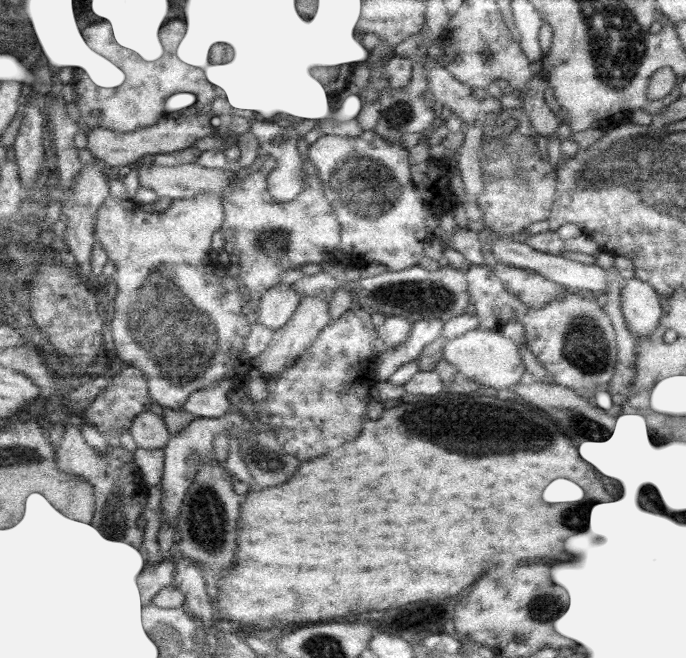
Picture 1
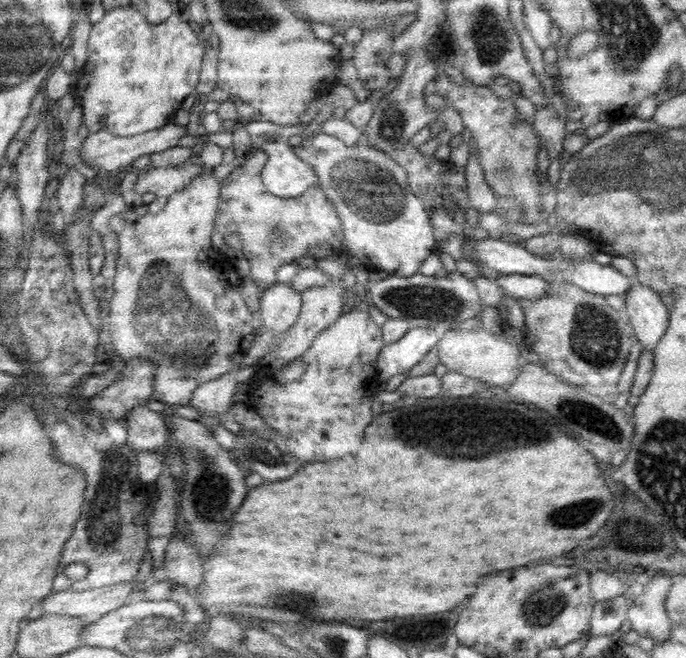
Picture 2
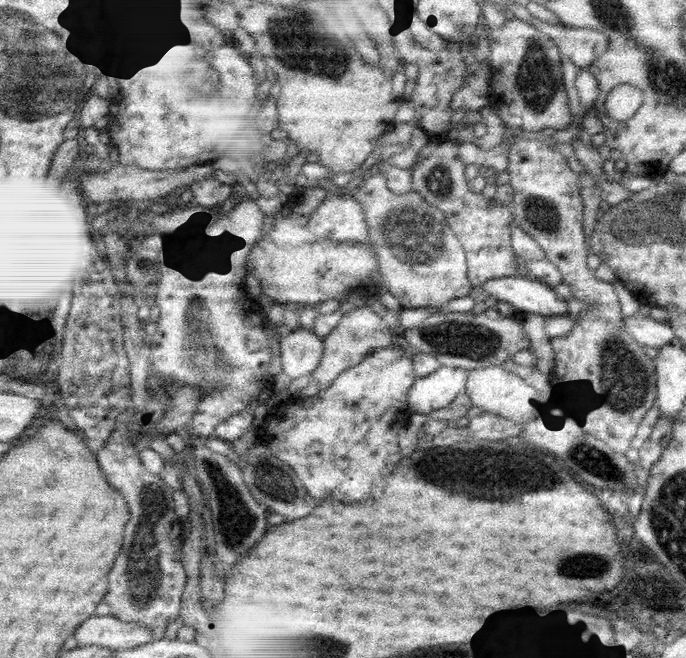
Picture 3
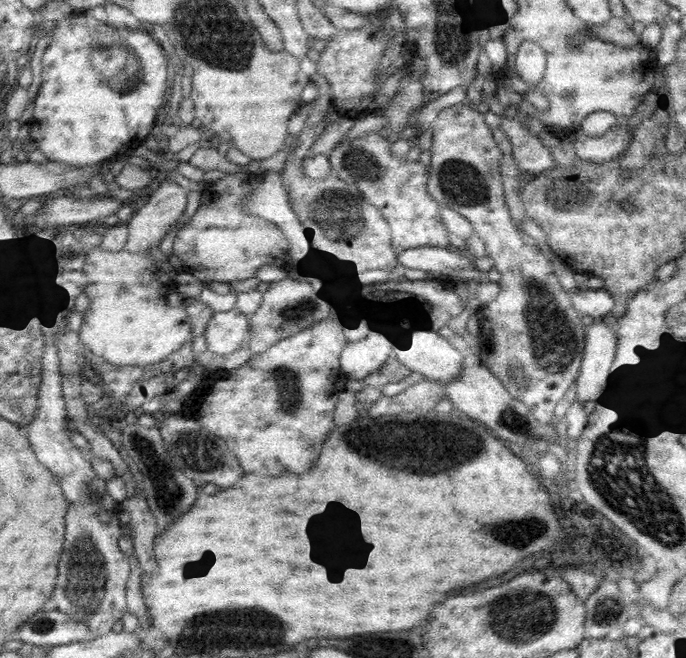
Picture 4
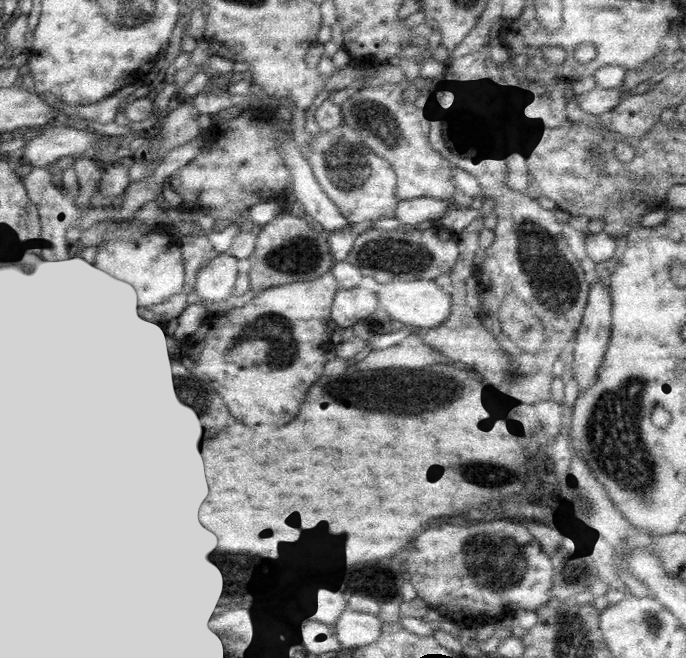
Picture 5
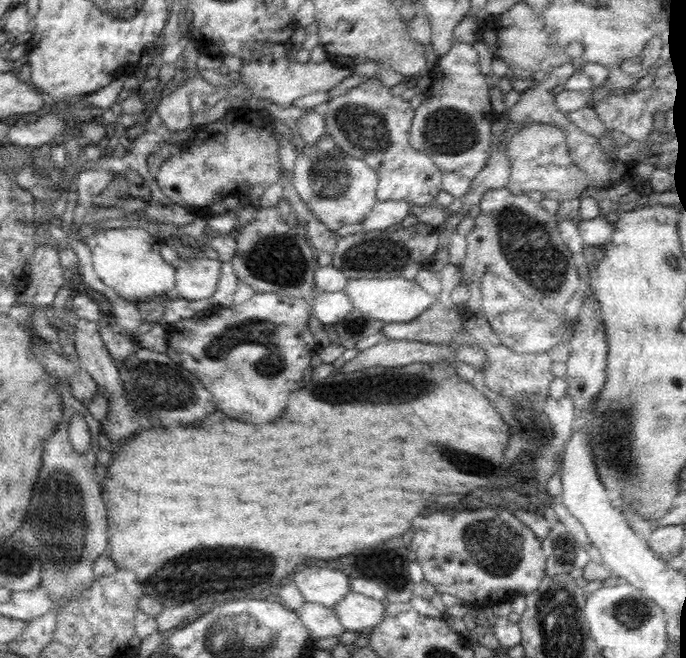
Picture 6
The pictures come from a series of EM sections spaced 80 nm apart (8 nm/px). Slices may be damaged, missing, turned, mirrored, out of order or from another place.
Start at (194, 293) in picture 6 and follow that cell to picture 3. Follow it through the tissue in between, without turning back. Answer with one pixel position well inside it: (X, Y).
(302, 351)

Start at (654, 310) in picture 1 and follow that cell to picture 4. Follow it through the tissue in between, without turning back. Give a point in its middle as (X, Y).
(599, 343)

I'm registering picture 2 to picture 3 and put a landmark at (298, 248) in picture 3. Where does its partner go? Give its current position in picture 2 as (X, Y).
(257, 202)

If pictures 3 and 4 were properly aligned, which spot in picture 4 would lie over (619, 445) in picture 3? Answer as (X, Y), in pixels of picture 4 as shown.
(548, 411)

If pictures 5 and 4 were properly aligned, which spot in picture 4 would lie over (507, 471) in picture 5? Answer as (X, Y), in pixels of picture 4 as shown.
(523, 521)

